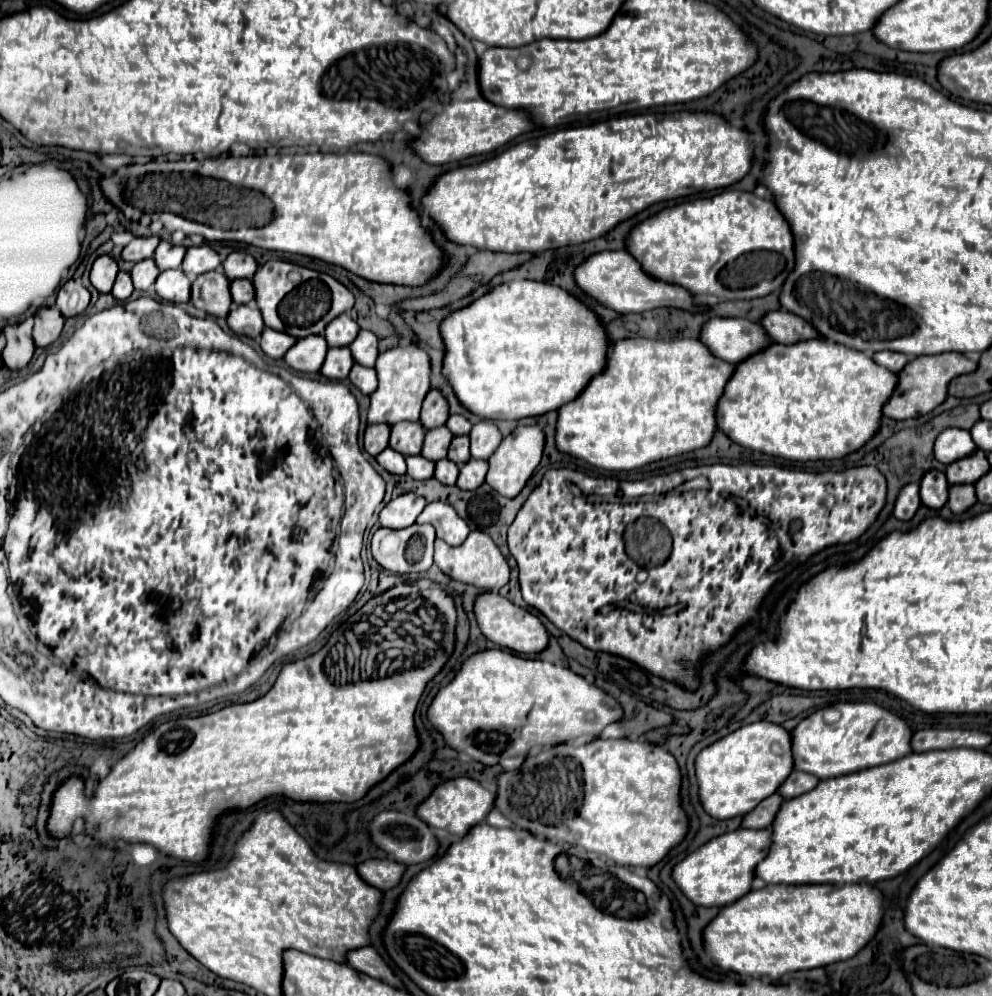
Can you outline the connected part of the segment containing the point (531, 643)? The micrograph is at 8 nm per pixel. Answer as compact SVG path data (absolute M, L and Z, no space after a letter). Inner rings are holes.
M486 590L486 592L476 594L474 614L476 614L476 622L478 622L480 632L488 640L492 640L494 644L498 644L502 648L514 650L518 654L538 654L548 644L548 632L542 626L542 622L534 614L530 614L526 608L520 608L520 606L512 604L510 600L502 598L498 592Z

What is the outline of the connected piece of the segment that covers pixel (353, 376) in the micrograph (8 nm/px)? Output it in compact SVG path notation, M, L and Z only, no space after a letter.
M354 364L352 370L350 370L350 376L348 380L362 392L362 394L372 394L378 386L378 380L376 380L376 370L374 368L366 368L366 366L360 366L360 364Z

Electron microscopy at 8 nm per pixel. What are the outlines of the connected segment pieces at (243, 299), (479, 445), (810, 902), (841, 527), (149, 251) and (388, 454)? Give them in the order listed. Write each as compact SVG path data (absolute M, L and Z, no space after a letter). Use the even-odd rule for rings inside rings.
M234 280L230 284L230 294L236 304L250 304L254 300L254 286L252 280Z
M478 422L470 430L470 452L476 460L486 460L502 442L502 434L494 422Z
M866 884L850 886L764 886L750 890L736 902L724 906L702 930L706 954L724 970L749 977L778 980L783 974L828 966L852 958L876 934L882 920L882 894Z
M752 463L736 466L706 464L696 466L696 468L676 470L676 472L670 472L670 474L660 474L660 476L644 478L644 480L636 480L636 482L628 482L628 480L626 482L616 482L612 478L596 480L596 478L588 478L588 476L584 476L580 472L574 472L574 470L548 470L544 474L540 486L534 488L534 492L528 496L528 500L520 508L516 520L508 528L508 548L510 548L510 554L516 558L518 568L520 568L522 598L530 606L538 608L556 628L560 628L562 632L566 632L570 638L578 640L586 648L624 656L624 658L636 662L640 668L644 668L644 670L648 670L648 672L652 672L656 676L662 676L666 680L676 680L682 686L694 690L698 686L698 682L694 678L694 666L698 664L700 656L710 652L710 650L714 650L714 648L718 648L718 646L722 646L722 644L726 644L730 640L730 636L736 632L736 628L742 626L744 622L748 622L748 618L756 612L756 608L762 602L764 594L772 588L772 584L778 578L776 572L772 572L772 566L782 556L782 551L783 557L786 558L782 559L780 567L787 573L796 564L796 561L806 563L812 555L828 546L833 546L838 544L838 542L850 542L850 540L858 538L874 522L874 518L882 510L884 502L886 502L886 480L884 480L884 476L880 474L880 470L876 466L856 466L856 468L848 468L848 470L842 471L812 472L803 469L788 469L776 465L756 465ZM638 516L658 518L670 530L672 540L674 540L670 558L664 564L660 564L658 568L650 568L648 570L648 578L644 582L636 580L638 566L636 566L634 560L630 560L626 556L624 544L622 544L622 532L624 532L626 524L634 522ZM780 530L788 530L788 534L785 535L787 538L783 537L778 540L780 538ZM670 606L682 606L682 608L678 612L674 612L674 614L660 614L662 610L666 610Z
M150 236L150 238L134 238L124 250L122 250L122 260L124 262L140 262L140 260L146 260L146 258L152 258L156 246L160 244L160 238L156 236Z
M386 448L382 454L378 454L378 456L376 456L376 462L378 462L384 470L388 470L390 474L398 474L398 476L406 474L404 456L398 454L398 452L392 450L392 448Z

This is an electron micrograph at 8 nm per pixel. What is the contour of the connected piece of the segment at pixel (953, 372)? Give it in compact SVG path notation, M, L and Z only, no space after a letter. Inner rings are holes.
M944 352L944 354L936 354L936 356L916 356L904 366L904 370L898 372L896 390L894 390L892 398L884 404L882 412L884 412L884 416L888 416L892 420L906 420L906 418L914 418L920 414L928 414L930 410L934 410L938 404L944 402L946 386L954 376L968 374L974 370L976 370L976 362L968 360L960 352Z

